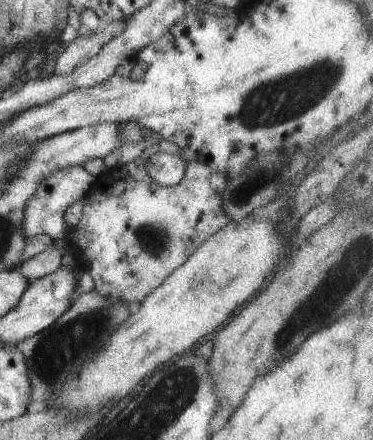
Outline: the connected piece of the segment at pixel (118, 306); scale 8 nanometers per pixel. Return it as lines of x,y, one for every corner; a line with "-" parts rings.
83,292
71,302
58,320
47,326
46,330
17,342
14,346
25,358
27,380
31,388
28,410
41,406
51,392
55,392
63,382
67,382
67,378
79,374
83,362
87,362
87,356
93,356
105,344
111,330
119,326
129,314
136,312
137,308
137,303
125,304
121,300

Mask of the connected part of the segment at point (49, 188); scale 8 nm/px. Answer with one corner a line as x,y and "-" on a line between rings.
81,165
53,170
53,172
47,174
46,178
39,180
39,185
35,188
33,196
25,202
25,208
23,208
23,218
21,218
23,238
44,234
52,240
64,240
68,233
65,224
63,224
65,208
75,200
83,199
95,180
96,178
86,172

